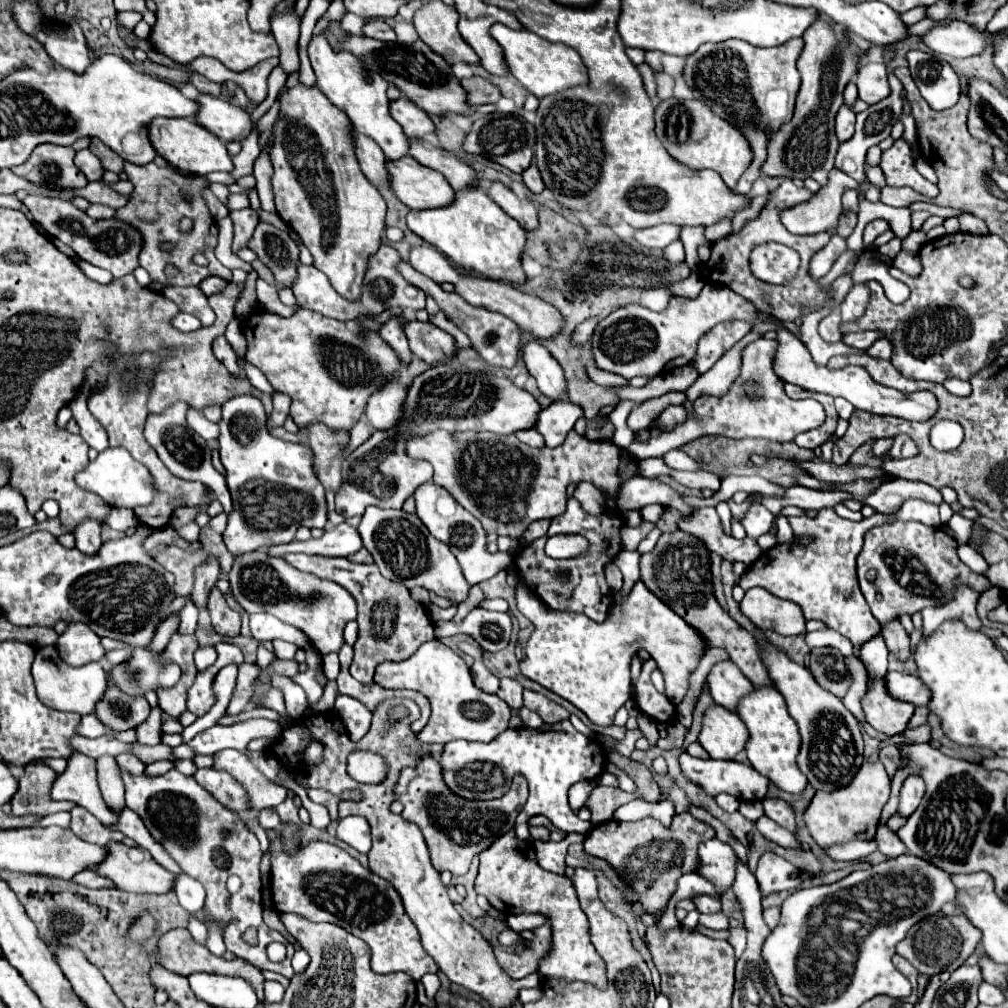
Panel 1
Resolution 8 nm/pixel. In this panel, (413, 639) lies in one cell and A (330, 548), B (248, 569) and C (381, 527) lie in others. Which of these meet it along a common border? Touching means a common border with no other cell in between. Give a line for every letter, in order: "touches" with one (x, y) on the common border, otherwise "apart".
A: touches (315, 555)
B: touches (325, 579)
C: touches (388, 578)

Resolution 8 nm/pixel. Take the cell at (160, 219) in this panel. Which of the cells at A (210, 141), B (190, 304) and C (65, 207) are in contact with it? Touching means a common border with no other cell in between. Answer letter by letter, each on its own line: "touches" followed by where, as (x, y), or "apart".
A: touches (185, 173)
B: touches (182, 286)
C: touches (140, 233)

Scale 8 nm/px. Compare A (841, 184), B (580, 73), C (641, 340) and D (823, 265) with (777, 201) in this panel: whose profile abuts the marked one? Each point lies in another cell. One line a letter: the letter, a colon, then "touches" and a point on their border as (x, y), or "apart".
A: touches (795, 233)
B: apart
C: touches (735, 293)
D: touches (812, 258)

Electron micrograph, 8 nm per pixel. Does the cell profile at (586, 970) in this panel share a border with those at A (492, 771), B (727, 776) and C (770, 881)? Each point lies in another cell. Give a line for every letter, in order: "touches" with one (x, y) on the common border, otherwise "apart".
A: touches (519, 838)
B: apart
C: apart

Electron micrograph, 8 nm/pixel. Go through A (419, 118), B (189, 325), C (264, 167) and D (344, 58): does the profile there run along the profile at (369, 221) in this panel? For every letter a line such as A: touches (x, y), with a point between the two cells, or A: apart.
A: apart
B: apart
C: touches (270, 182)
D: touches (335, 105)

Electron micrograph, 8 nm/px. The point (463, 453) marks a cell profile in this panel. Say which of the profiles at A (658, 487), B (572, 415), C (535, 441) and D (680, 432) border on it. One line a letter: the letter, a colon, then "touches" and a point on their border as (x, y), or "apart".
A: touches (622, 485)
B: touches (561, 443)
C: touches (526, 444)
D: touches (630, 455)

